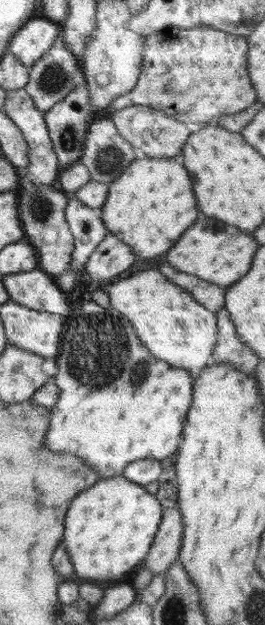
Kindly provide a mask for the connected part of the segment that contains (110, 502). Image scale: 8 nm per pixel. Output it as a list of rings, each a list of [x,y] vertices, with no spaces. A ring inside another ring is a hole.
[[[123,475],[112,478],[98,479],[88,490],[80,492],[65,516],[63,543],[75,570],[75,580],[118,580],[128,574],[132,568],[136,568],[150,550],[150,544],[154,540],[159,529],[163,512],[163,506],[157,501],[155,495],[148,493],[144,486],[130,482]]]

